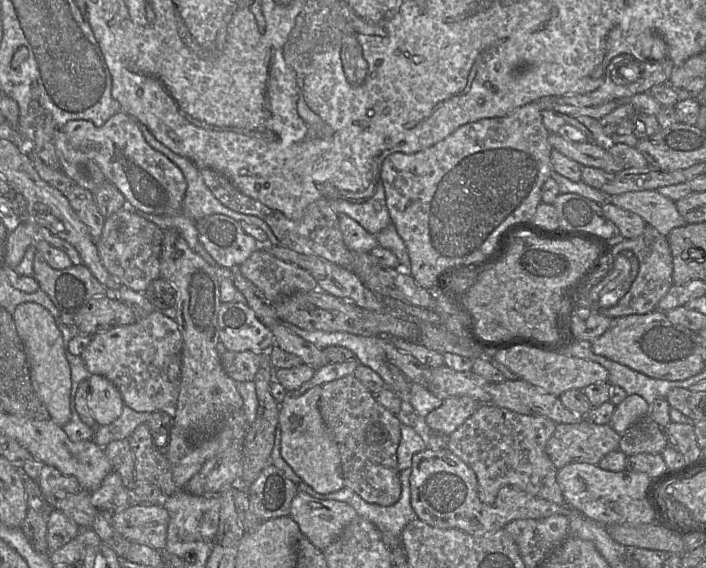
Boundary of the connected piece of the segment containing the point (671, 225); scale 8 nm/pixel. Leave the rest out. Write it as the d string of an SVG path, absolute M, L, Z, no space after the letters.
M657 190L629 191L609 196L609 202L642 217L662 235L686 225L673 200Z

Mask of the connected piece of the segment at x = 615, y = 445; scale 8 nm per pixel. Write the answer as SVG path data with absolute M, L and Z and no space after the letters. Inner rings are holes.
M589 420L573 424L557 424L554 433L545 446L545 452L558 469L570 463L589 463L598 465L609 452L619 449L621 435L610 424L598 425Z

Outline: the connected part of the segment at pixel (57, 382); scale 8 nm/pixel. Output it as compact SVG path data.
M34 302L19 304L13 313L13 320L25 348L34 392L48 410L51 420L62 427L71 418L72 381L66 348L57 321L47 309Z

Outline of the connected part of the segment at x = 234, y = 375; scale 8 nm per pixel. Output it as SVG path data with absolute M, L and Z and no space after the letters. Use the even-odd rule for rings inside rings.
M225 351L220 356L223 369L235 382L253 381L259 369L261 354L251 351Z

